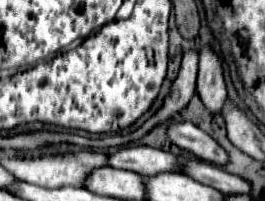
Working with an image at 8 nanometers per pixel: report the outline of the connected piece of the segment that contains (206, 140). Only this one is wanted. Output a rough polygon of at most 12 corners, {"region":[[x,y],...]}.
{"region":[[189,122],[169,126],[169,138],[205,162],[225,166],[229,154]]}

